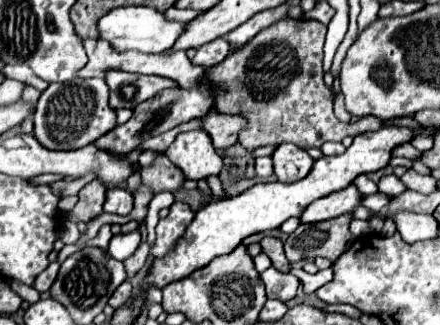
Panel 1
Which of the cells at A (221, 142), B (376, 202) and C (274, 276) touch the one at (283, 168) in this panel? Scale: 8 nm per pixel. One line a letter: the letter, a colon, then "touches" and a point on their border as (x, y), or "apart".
A: apart
B: apart
C: apart

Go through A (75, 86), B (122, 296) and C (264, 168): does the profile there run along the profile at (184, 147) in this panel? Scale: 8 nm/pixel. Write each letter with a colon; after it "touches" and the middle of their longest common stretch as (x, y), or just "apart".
A: apart
B: apart
C: apart

